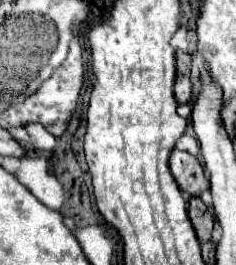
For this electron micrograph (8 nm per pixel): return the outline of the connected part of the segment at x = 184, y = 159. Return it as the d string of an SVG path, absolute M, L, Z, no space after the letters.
M174 149L170 155L170 171L176 179L176 183L188 193L188 195L200 195L204 189L208 189L208 179L204 175L204 169L200 161L180 149Z

